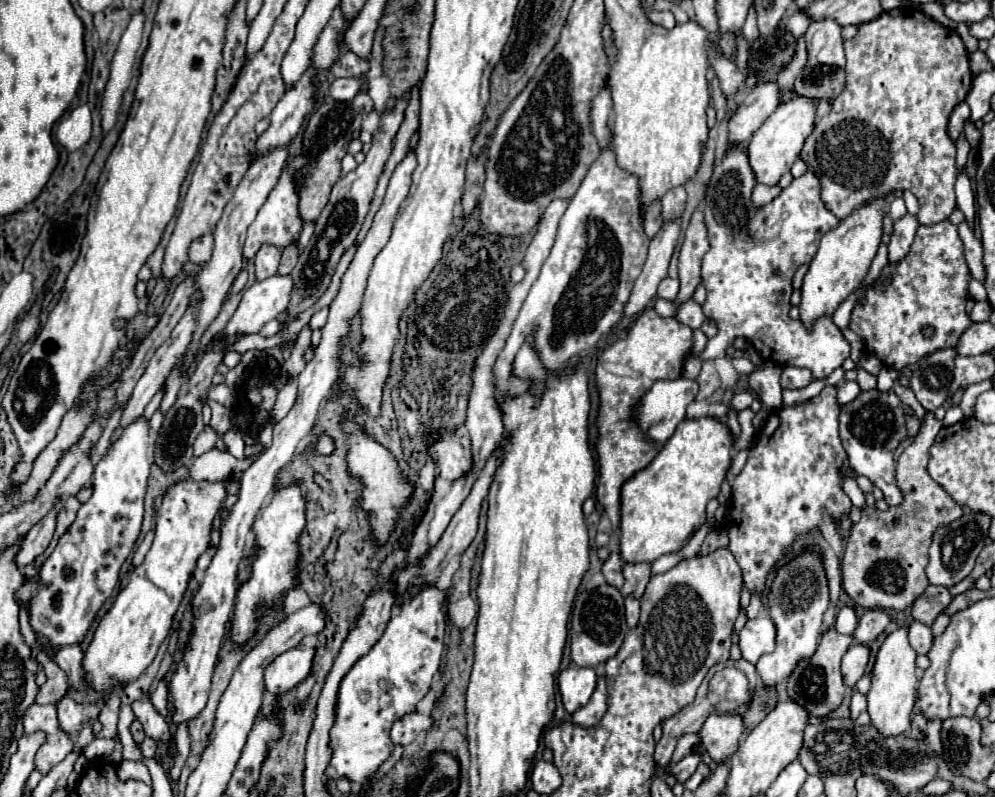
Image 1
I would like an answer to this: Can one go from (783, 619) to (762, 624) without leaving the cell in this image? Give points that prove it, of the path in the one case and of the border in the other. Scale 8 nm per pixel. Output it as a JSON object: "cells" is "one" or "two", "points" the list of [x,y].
{"cells":"two","points":[[755,665],[764,654],[773,652],[775,648],[776,627],[772,622],[770,610],[768,610],[768,602]]}

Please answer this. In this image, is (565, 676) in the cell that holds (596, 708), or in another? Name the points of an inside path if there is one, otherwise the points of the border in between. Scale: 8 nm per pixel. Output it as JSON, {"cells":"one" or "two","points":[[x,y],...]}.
{"cells":"two","points":[[570,716],[574,715],[574,712],[577,712],[590,701],[594,690],[596,690],[598,671]]}

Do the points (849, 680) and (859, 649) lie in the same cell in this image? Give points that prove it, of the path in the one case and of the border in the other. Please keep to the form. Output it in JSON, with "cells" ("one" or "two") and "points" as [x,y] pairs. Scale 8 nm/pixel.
{"cells":"one","points":[[852,665]]}

